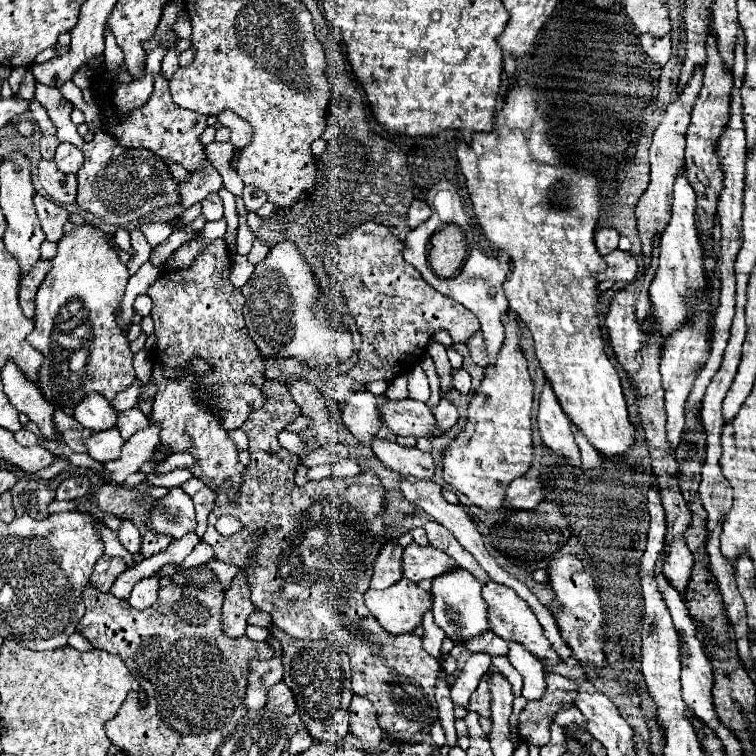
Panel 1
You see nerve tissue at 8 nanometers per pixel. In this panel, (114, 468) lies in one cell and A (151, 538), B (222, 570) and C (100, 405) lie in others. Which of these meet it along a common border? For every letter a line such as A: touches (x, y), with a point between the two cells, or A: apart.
A: apart
B: apart
C: apart

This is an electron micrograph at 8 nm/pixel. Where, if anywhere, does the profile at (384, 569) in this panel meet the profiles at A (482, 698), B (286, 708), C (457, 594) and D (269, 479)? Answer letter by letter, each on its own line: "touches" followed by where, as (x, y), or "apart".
A: apart
B: apart
C: apart
D: touches (373, 564)

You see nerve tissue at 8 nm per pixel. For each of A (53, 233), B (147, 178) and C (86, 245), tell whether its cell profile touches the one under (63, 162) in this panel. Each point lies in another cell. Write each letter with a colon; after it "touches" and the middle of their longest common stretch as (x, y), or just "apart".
A: apart
B: touches (83, 160)
C: apart

